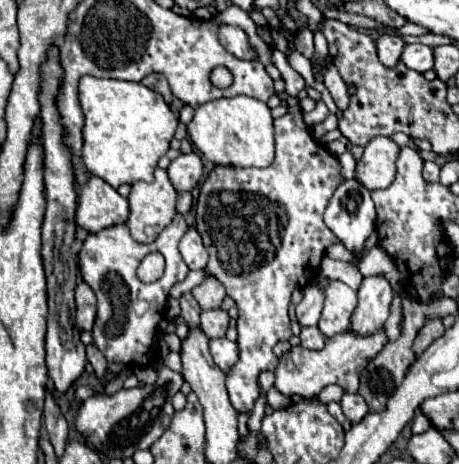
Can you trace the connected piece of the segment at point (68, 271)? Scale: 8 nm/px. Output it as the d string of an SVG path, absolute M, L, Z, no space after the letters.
M58 47L50 49L50 59L42 65L44 83L40 93L42 105L42 139L44 139L44 183L46 183L46 213L42 225L42 261L48 281L48 333L46 333L46 363L48 363L48 377L54 381L58 393L66 393L72 383L84 373L86 355L84 345L80 341L80 331L74 323L74 287L76 287L76 261L70 253L74 243L76 225L76 189L74 189L74 175L70 165L70 153L62 145L62 127L58 123L58 109L56 109L56 91L62 79L62 67L58 63Z

